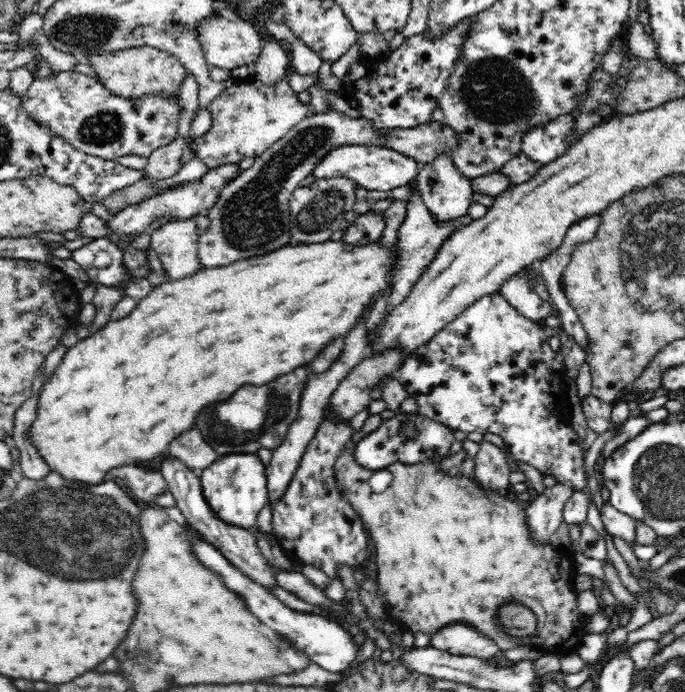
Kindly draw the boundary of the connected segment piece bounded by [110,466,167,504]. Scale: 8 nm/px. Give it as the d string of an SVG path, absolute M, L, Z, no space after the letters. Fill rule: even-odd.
M120 466L110 470L110 476L120 478L120 482L136 500L144 500L152 504L152 498L167 490L166 481L160 471L144 471L136 466Z

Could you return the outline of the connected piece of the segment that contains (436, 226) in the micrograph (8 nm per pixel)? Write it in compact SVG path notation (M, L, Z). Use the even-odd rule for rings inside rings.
M353 182L353 184L353 194L356 201L364 199L378 201L385 198L393 198L406 203L407 214L398 233L397 252L399 252L399 261L393 270L394 286L392 286L392 292L387 297L388 309L390 309L396 306L396 304L400 304L404 301L404 298L408 297L410 290L412 290L414 284L416 284L418 278L420 278L420 274L428 268L432 259L438 254L443 242L458 229L459 223L456 219L438 221L423 203L422 195L420 195L418 188L412 189L412 187L407 185L392 191L380 192L368 191L368 189L360 187L360 185L355 182Z

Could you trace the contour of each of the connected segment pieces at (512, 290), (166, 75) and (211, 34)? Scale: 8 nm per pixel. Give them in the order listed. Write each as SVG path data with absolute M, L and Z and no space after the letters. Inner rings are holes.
M514 275L501 287L499 294L522 316L542 323L548 316L555 315L553 303L542 300L522 275Z
M147 46L111 53L97 54L84 58L94 68L98 80L115 95L122 98L142 98L152 95L179 98L180 85L188 77L186 67L173 54Z
M220 15L204 22L204 24L200 23L195 29L198 31L199 41L207 63L211 67L227 69L228 71L252 63L256 64L265 45L265 39L249 21L231 22Z

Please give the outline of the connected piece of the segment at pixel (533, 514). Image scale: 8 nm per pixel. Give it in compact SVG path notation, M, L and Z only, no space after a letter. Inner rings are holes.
M559 480L554 486L525 505L529 531L539 542L551 542L552 534L563 521L564 505L576 492L573 486Z

